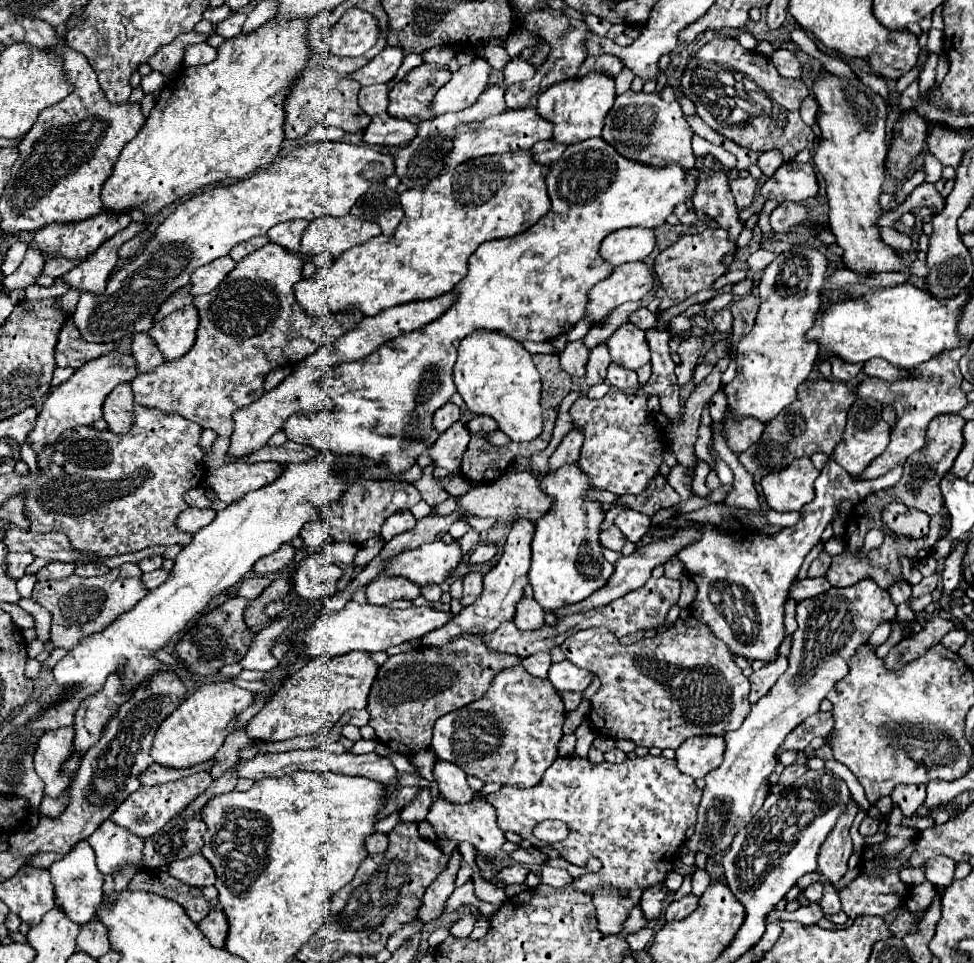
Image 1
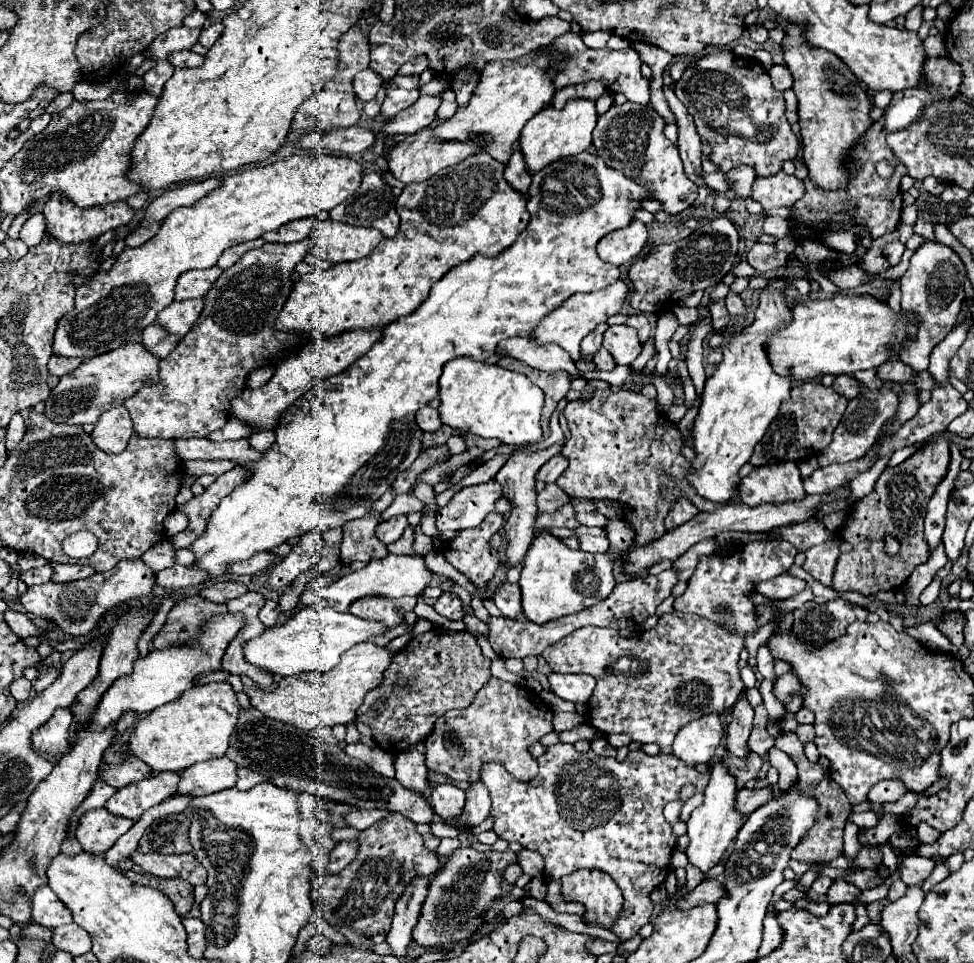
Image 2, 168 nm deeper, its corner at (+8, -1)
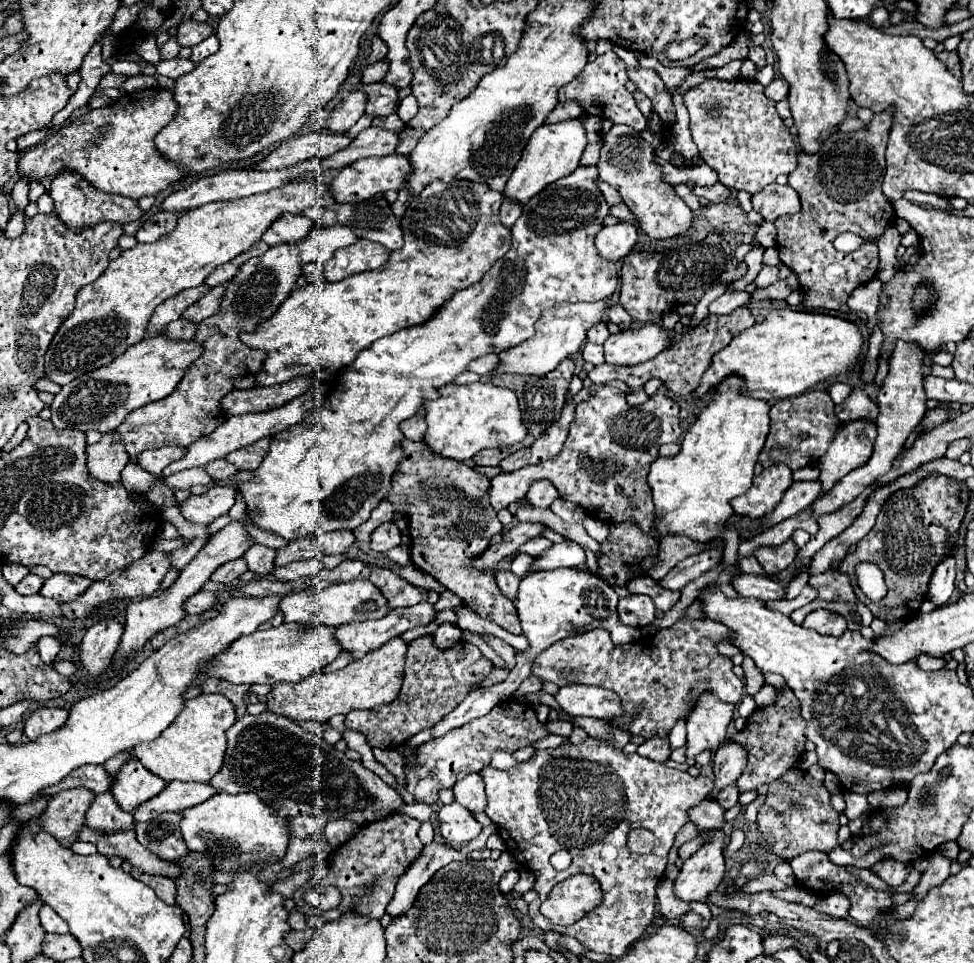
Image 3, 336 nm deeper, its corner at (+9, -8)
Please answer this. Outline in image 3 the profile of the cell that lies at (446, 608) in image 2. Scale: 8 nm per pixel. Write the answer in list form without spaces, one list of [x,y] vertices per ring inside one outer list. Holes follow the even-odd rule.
[[[443,623],[437,627],[437,631],[433,633],[433,643],[439,647],[439,649],[449,649],[453,647],[457,641],[461,641],[461,629],[457,625],[449,625],[449,623]]]

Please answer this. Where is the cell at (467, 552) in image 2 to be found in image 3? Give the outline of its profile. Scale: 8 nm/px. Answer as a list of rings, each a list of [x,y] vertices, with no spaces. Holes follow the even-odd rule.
[[[403,439],[401,447],[403,459],[391,477],[391,491],[383,497],[383,501],[393,503],[395,513],[405,513],[409,519],[409,551],[413,565],[435,577],[445,589],[459,595],[479,617],[495,621],[503,629],[521,635],[523,631],[517,609],[513,607],[513,601],[497,589],[495,575],[467,567],[489,547],[489,539],[503,531],[495,509],[489,505],[489,479],[475,473],[465,463],[429,453],[425,443]]]

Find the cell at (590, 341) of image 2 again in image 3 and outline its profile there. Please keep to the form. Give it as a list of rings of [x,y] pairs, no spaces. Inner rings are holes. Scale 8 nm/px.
[[[599,321],[597,325],[593,325],[593,327],[589,329],[587,341],[593,341],[593,343],[601,343],[601,345],[603,345],[603,341],[605,341],[609,335],[611,335],[611,333],[609,333],[609,329],[607,329],[607,321]]]

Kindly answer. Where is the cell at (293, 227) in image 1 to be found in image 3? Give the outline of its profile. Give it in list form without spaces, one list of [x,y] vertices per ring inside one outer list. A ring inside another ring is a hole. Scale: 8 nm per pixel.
[[[283,213],[265,233],[263,241],[269,245],[277,243],[293,243],[305,239],[305,235],[313,229],[313,221],[307,215],[293,215],[293,213]]]

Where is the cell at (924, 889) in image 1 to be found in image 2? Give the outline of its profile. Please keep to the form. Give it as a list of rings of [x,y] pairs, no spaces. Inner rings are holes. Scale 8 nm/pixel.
[[[942,862],[942,864],[936,864],[936,870],[932,872],[932,876],[922,884],[922,890],[924,890],[924,894],[928,894],[928,888],[932,888],[932,884],[938,884],[938,882],[942,882],[946,876],[950,874],[950,870],[948,870],[948,866]]]

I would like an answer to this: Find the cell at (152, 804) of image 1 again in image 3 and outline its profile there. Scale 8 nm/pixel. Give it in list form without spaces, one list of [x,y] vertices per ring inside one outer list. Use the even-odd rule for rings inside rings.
[[[131,755],[129,761],[123,763],[123,767],[115,773],[111,793],[125,811],[133,811],[139,803],[159,795],[165,785],[167,781],[145,769]]]

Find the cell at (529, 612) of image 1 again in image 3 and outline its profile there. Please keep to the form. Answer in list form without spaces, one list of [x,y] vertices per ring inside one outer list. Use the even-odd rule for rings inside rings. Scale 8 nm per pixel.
[[[497,567],[497,587],[501,589],[501,593],[509,599],[515,601],[517,597],[517,591],[519,591],[519,581],[521,577],[513,575],[509,569],[503,569],[503,567]]]

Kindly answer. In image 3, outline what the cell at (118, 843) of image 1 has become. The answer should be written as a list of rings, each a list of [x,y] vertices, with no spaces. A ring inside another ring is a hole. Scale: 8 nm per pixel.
[[[97,793],[93,805],[89,805],[85,813],[85,825],[91,829],[101,829],[105,833],[123,831],[133,827],[131,813],[125,813],[115,801],[111,793]]]

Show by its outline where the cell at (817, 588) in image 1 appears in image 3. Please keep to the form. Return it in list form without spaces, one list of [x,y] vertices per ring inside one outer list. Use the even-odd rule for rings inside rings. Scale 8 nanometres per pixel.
[[[741,573],[741,577],[735,577],[731,585],[741,597],[755,597],[755,599],[761,599],[765,603],[785,597],[783,587],[775,579],[769,579],[763,575]]]

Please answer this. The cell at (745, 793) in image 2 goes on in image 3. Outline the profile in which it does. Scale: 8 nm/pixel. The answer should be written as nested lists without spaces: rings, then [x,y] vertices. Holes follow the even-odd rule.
[[[703,801],[689,809],[689,821],[697,825],[699,831],[705,829],[721,829],[723,827],[723,809],[717,801]]]

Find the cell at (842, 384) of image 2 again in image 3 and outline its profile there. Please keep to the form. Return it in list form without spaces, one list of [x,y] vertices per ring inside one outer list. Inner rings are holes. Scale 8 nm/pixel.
[[[853,389],[853,393],[841,405],[835,405],[835,413],[841,419],[841,423],[849,423],[857,419],[867,419],[875,423],[879,415],[879,407],[867,397],[863,389]]]

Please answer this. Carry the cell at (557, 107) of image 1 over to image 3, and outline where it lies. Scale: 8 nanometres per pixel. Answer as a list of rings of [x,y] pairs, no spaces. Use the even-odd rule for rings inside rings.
[[[569,119],[555,125],[541,125],[541,129],[537,129],[537,133],[533,133],[533,137],[529,139],[529,145],[525,147],[525,153],[521,155],[521,161],[517,163],[515,171],[511,173],[503,195],[517,201],[519,205],[525,205],[533,195],[537,195],[549,183],[573,173],[579,167],[579,159],[585,145],[587,139],[581,119]]]

